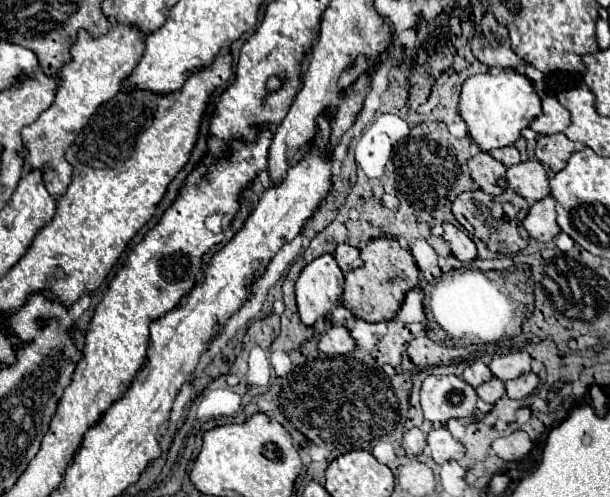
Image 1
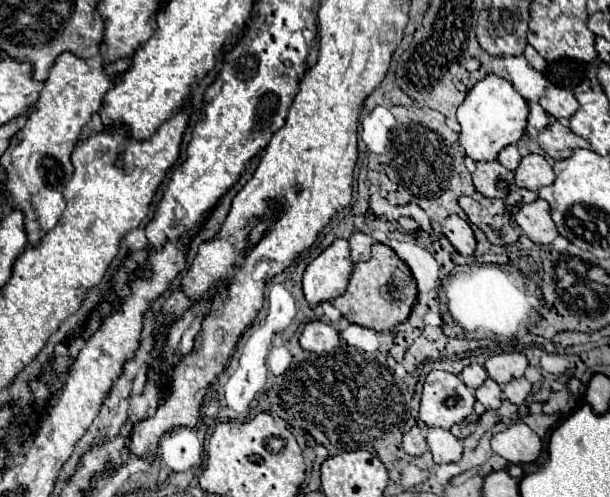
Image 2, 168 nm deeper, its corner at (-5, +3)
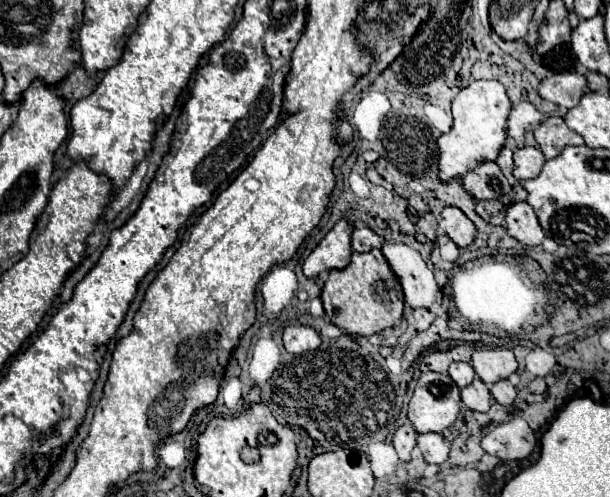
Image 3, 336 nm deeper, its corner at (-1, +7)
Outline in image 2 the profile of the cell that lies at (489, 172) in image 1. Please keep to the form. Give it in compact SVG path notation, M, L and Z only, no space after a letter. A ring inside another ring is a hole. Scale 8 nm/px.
M498 160L476 162L472 178L476 190L486 198L506 198L512 190L516 190L514 174L506 170Z

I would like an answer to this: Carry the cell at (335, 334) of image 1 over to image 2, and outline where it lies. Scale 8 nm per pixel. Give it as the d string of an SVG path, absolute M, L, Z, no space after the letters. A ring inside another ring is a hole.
M314 320L304 326L304 332L300 334L300 346L306 352L322 354L330 352L340 342L340 334L326 322Z

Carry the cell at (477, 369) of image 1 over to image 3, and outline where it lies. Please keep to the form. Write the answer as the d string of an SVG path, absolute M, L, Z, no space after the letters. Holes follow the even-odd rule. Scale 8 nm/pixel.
M452 362L450 368L448 368L448 374L452 376L452 380L454 380L460 388L472 384L472 380L474 380L474 376L476 376L474 368L472 368L468 362Z

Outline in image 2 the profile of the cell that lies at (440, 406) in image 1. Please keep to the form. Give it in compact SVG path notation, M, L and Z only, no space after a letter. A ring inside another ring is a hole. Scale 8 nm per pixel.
M432 370L424 382L418 416L430 428L450 430L472 414L474 402L472 390L458 376Z

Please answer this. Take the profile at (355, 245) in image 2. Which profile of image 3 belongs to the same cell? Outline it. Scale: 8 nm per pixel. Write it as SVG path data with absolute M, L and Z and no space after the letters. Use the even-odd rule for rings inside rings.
M354 228L352 232L352 248L356 252L370 252L372 248L380 248L382 238L370 228Z

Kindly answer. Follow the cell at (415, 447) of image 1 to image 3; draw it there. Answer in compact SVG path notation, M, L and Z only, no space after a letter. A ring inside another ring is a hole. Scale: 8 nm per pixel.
M404 424L396 430L394 438L392 438L392 446L398 452L398 458L402 462L408 462L412 458L412 448L416 446L416 430L412 428L412 424Z

